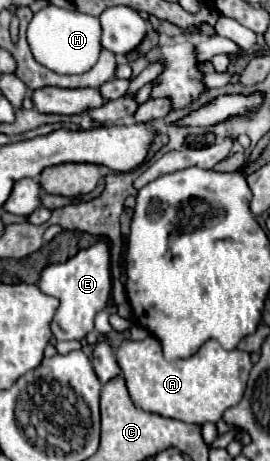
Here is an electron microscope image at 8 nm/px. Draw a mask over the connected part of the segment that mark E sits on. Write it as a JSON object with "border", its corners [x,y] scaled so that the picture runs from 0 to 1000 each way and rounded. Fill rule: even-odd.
{"border":[[[363,521],[333,538],[296,542],[237,573],[185,573],[156,586],[148,629],[222,651],[207,685],[193,694],[193,725],[207,738],[304,738],[348,716],[348,685],[393,668],[415,603],[407,603],[407,542],[393,521]]]}

